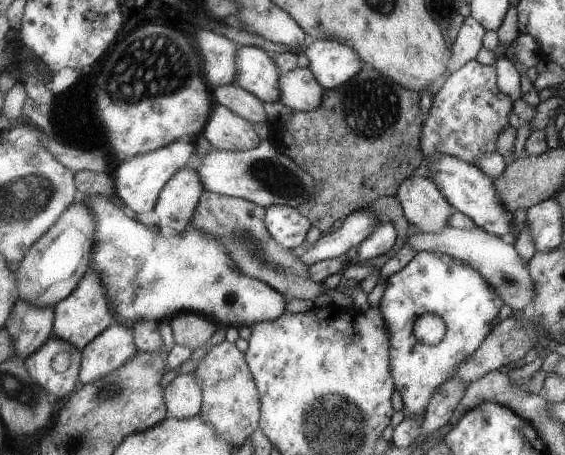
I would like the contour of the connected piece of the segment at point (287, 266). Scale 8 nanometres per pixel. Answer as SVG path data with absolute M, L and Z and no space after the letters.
M206 190L189 226L201 228L216 240L221 240L243 273L269 284L275 291L283 294L287 302L294 299L311 300L319 305L328 300L338 306L353 309L354 302L349 293L335 293L329 289L326 293L321 293L320 285L309 278L310 265L297 255L297 251L285 249L271 237L263 219L265 212L264 207L243 198Z

